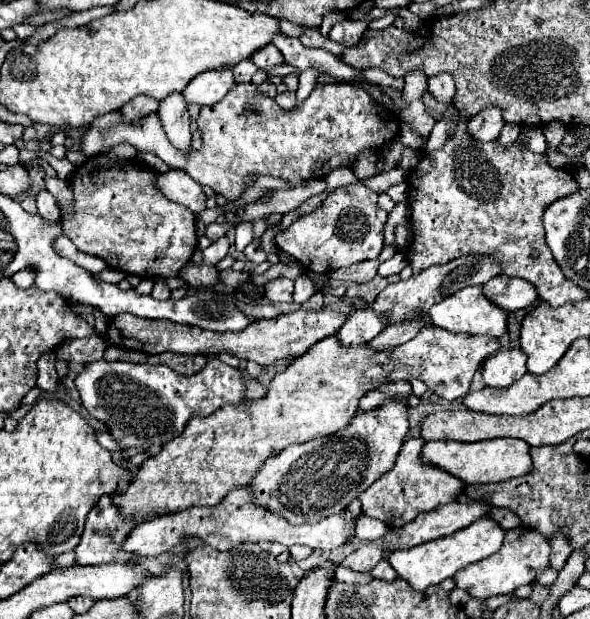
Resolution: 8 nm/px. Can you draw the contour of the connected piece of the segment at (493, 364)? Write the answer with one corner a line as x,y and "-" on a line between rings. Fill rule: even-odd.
500,348
482,364
486,386
506,388
526,374
526,354
520,348

